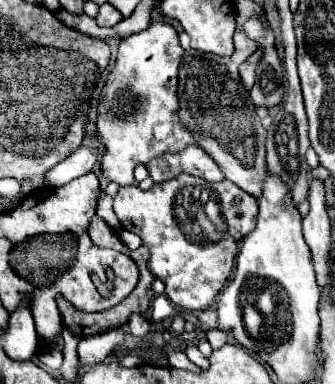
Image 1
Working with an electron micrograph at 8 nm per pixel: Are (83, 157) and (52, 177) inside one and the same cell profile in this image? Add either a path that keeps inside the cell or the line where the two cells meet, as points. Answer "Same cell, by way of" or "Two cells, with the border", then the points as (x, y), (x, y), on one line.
Same cell, by way of (68, 169)

